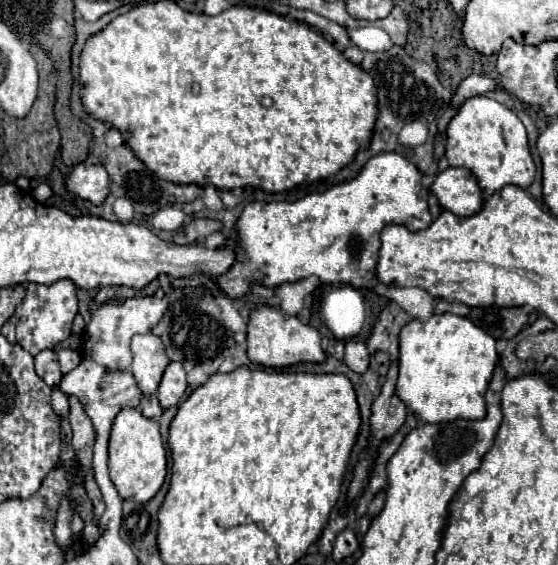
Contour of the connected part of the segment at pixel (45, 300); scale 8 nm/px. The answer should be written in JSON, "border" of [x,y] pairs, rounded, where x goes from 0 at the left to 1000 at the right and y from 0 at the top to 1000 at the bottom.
{"border":[[[104,496],[90,506],[75,503],[50,503],[47,510],[47,527],[39,538],[29,545],[29,602],[32,609],[65,630],[68,623],[82,616],[97,616],[104,605],[118,602],[125,595],[129,566],[140,552],[140,531],[136,531],[136,506],[125,496]]]}

